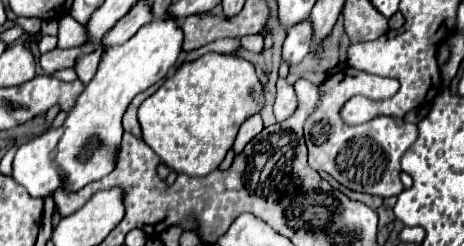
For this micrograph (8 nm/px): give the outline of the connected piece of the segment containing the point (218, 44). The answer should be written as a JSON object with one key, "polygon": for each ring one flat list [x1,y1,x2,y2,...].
{"polygon":[[216,39,216,41,212,41,212,43,208,43,208,45,204,45,204,47,196,49,196,51,192,51,192,53,188,53,186,61,192,61,192,59,196,59,198,55,204,55,204,53,208,53,208,51,234,53,234,51,238,49,238,45,240,45,240,39]]}

